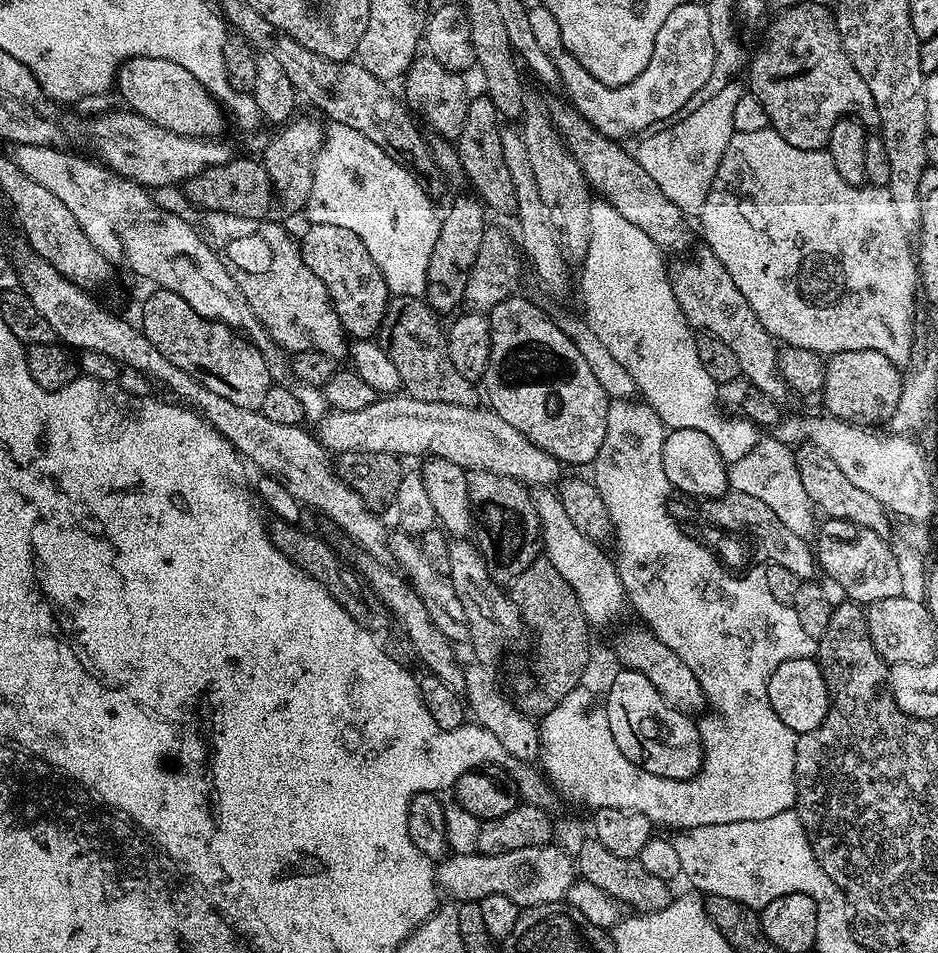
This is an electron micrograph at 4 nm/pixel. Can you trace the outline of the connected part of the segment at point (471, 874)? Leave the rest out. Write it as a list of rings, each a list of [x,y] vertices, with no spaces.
[[[555,843],[543,844],[493,856],[485,856],[479,851],[465,856],[452,854],[439,861],[436,882],[456,902],[478,902],[490,894],[502,894],[521,910],[539,904],[559,904],[578,879],[578,869],[573,857],[556,847]]]

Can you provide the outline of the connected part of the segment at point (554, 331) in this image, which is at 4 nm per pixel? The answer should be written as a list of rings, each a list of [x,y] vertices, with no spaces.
[[[522,296],[498,302],[487,313],[492,327],[490,362],[482,381],[482,388],[488,391],[487,403],[514,430],[526,434],[534,446],[546,450],[561,465],[591,465],[606,438],[610,397],[598,386],[586,358],[562,334],[555,319]]]

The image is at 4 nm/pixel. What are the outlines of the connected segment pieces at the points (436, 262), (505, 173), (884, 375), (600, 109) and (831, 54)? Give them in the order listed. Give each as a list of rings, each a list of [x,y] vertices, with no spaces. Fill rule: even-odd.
[[[467,195],[458,197],[449,206],[448,213],[443,213],[438,230],[438,242],[434,242],[434,254],[430,254],[423,299],[427,300],[432,311],[437,314],[452,311],[455,313],[464,304],[468,271],[474,266],[474,258],[478,258],[478,246],[482,246],[486,208],[475,195]]]
[[[487,94],[473,95],[468,101],[466,122],[462,122],[460,135],[455,137],[456,157],[460,160],[460,172],[468,175],[472,183],[471,191],[489,209],[496,212],[515,213],[514,182],[510,182],[510,170],[506,170],[506,157],[502,155],[501,117],[496,111],[494,102]],[[492,207],[492,208],[491,208]]]
[[[846,350],[845,352],[834,352],[827,357],[824,365],[826,376],[824,378],[824,399],[823,411],[829,416],[845,420],[848,424],[861,426],[880,426],[883,422],[891,421],[894,410],[900,401],[900,395],[904,389],[904,376],[901,369],[886,354],[878,350]]]
[[[685,2],[670,10],[670,18],[662,22],[662,30],[658,30],[654,38],[654,54],[650,54],[650,62],[646,62],[646,70],[642,70],[634,82],[622,86],[606,86],[606,82],[598,82],[598,78],[594,78],[594,74],[566,50],[558,22],[550,10],[532,6],[528,13],[530,26],[534,26],[534,39],[558,69],[563,91],[568,91],[567,101],[586,122],[590,122],[590,126],[617,142],[627,141],[627,136],[635,132],[647,133],[649,126],[664,124],[683,113],[686,103],[706,83],[709,68],[712,68],[714,45],[710,36],[710,14],[704,2]]]
[[[797,2],[779,15],[769,26],[752,65],[746,68],[747,87],[762,102],[772,131],[798,150],[821,150],[838,120],[858,118],[865,129],[879,129],[874,94],[846,54],[833,9]]]

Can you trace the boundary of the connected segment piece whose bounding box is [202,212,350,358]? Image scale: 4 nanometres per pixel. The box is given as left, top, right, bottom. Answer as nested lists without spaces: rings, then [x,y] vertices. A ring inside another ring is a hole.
[[[210,212],[203,218],[203,235],[230,270],[234,282],[238,282],[238,290],[242,290],[246,302],[250,302],[254,314],[263,322],[264,329],[273,342],[279,344],[288,354],[314,350],[318,354],[326,354],[333,358],[349,355],[350,340],[334,310],[330,294],[326,286],[322,286],[322,278],[318,278],[318,274],[314,274],[314,270],[310,270],[310,266],[302,262],[300,246],[295,235],[292,237],[282,225],[275,224],[272,218],[255,220],[225,212]]]

